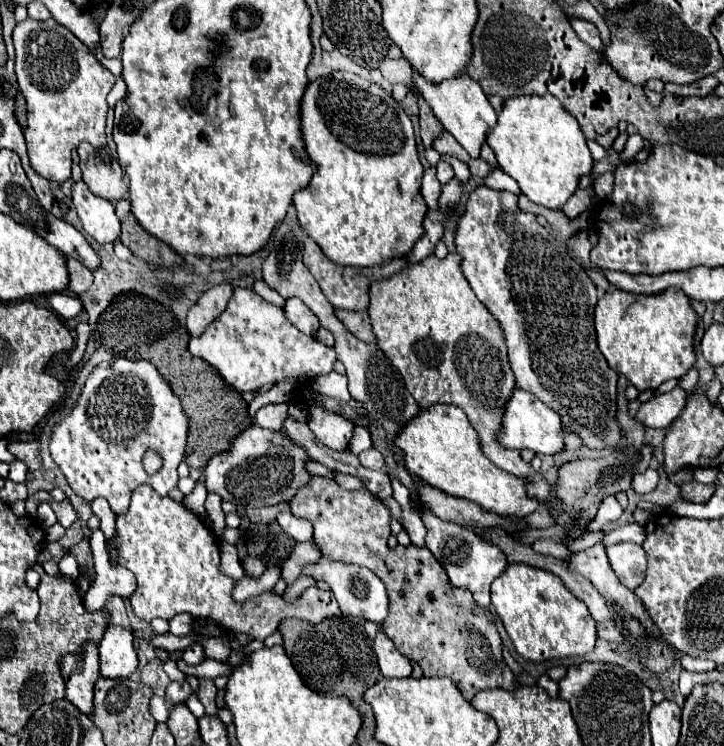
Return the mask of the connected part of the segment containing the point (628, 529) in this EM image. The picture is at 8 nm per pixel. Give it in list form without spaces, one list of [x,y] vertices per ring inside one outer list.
[[[639,523],[617,527],[617,529],[605,533],[603,545],[615,545],[615,543],[621,543],[621,541],[635,541],[635,543],[641,545],[645,541],[645,529]]]

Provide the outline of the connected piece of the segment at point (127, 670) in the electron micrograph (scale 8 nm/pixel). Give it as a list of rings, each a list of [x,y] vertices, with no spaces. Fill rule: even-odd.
[[[109,625],[99,643],[99,659],[101,659],[101,675],[107,679],[131,677],[139,665],[137,653],[133,647],[133,633]]]

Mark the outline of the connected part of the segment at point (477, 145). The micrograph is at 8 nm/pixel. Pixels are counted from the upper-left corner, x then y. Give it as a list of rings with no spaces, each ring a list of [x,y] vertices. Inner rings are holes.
[[[413,75],[413,77],[417,87],[421,89],[423,99],[431,105],[433,113],[443,123],[443,127],[461,143],[461,147],[473,159],[477,159],[481,153],[481,145],[487,141],[489,129],[497,123],[497,113],[491,107],[489,99],[483,95],[483,89],[479,87],[479,83],[475,83],[469,75],[461,75],[459,79],[447,79],[439,83],[439,87],[431,87],[431,83],[423,83],[419,75]]]

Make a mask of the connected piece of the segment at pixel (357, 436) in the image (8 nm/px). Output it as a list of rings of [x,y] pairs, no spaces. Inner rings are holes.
[[[355,427],[355,433],[349,441],[349,451],[353,455],[359,455],[361,451],[365,449],[371,449],[371,437],[369,437],[369,431],[363,429],[363,427]]]

